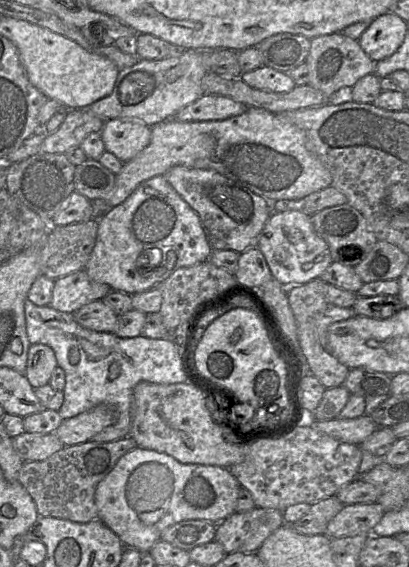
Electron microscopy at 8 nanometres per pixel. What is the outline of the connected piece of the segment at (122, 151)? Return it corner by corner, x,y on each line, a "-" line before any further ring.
130,118
107,120
101,129
105,151
126,163
146,148
151,141
151,127

